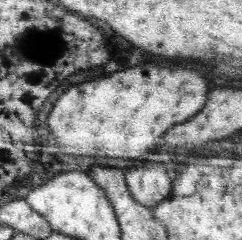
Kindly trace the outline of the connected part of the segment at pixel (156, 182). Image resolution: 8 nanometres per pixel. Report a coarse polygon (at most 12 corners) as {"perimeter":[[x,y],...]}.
{"perimeter":[[134,164],[125,173],[129,192],[145,208],[171,196],[162,164]]}

